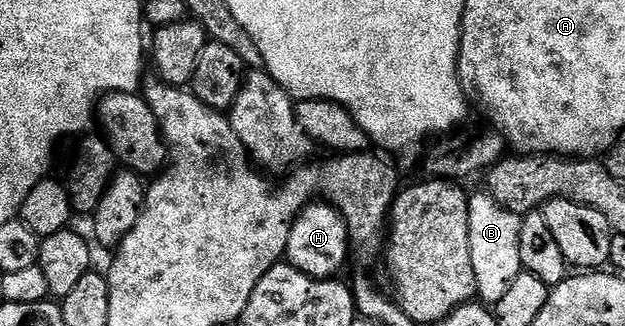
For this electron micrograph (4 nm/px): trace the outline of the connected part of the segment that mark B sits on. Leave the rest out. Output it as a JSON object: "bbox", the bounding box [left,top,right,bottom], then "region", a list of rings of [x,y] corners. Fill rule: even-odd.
{"bbox":[469,193,524,305],"region":[[[489,193],[472,194],[469,205],[469,249],[473,257],[475,290],[484,304],[493,305],[505,297],[509,285],[518,275],[524,274],[521,265],[521,225],[520,216],[506,211]]]}

